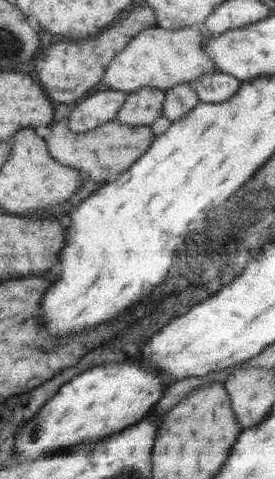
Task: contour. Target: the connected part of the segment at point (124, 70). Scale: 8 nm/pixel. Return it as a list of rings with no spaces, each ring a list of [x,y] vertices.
[[[204,23],[177,30],[167,30],[159,26],[147,28],[133,36],[124,50],[111,60],[101,80],[110,89],[128,94],[145,87],[166,91],[177,84],[191,83],[203,74],[218,72],[215,61],[203,49],[207,36],[209,33]]]

